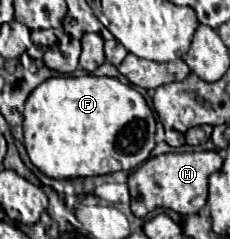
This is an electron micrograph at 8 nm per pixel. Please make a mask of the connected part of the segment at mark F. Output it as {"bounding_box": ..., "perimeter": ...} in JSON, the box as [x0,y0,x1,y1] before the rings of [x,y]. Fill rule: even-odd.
{"bounding_box":[23,76,156,178],"perimeter":[[[56,76],[44,80],[25,102],[23,145],[30,162],[50,178],[86,178],[130,170],[154,150],[156,120],[144,96],[118,78]]]}

